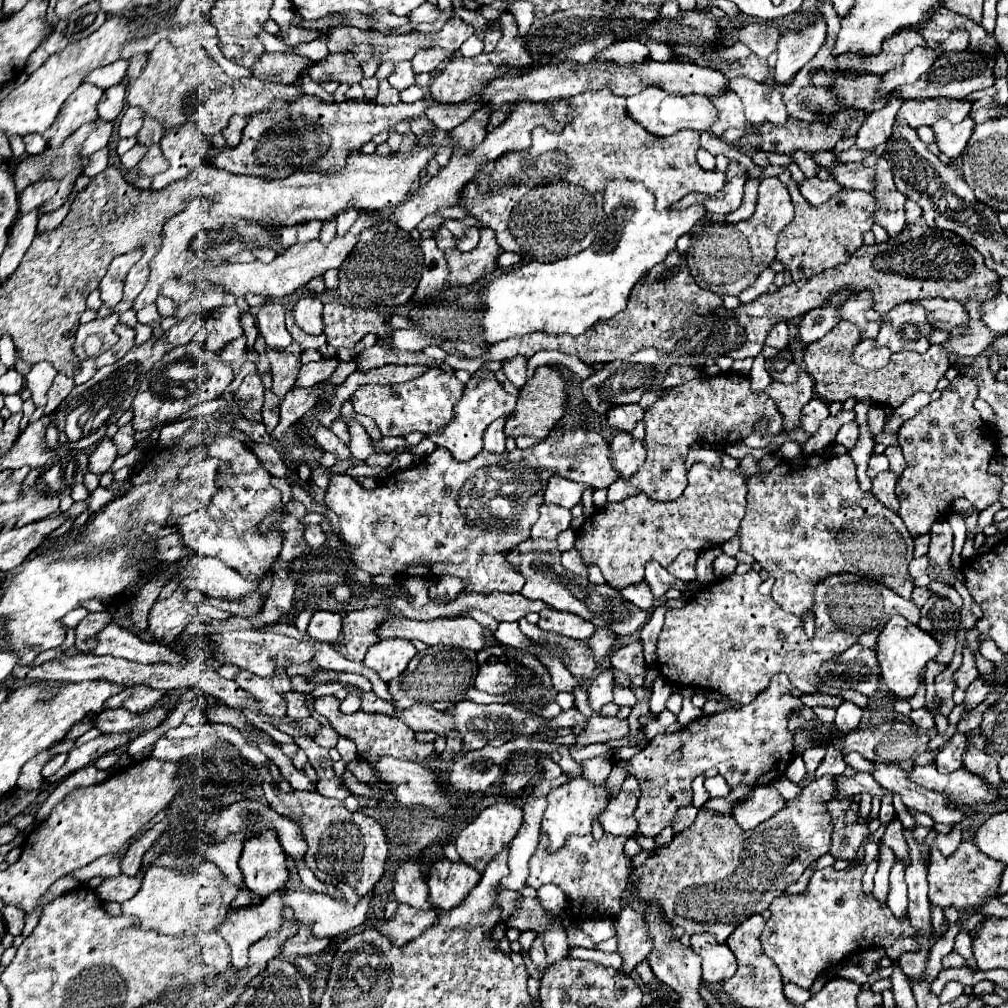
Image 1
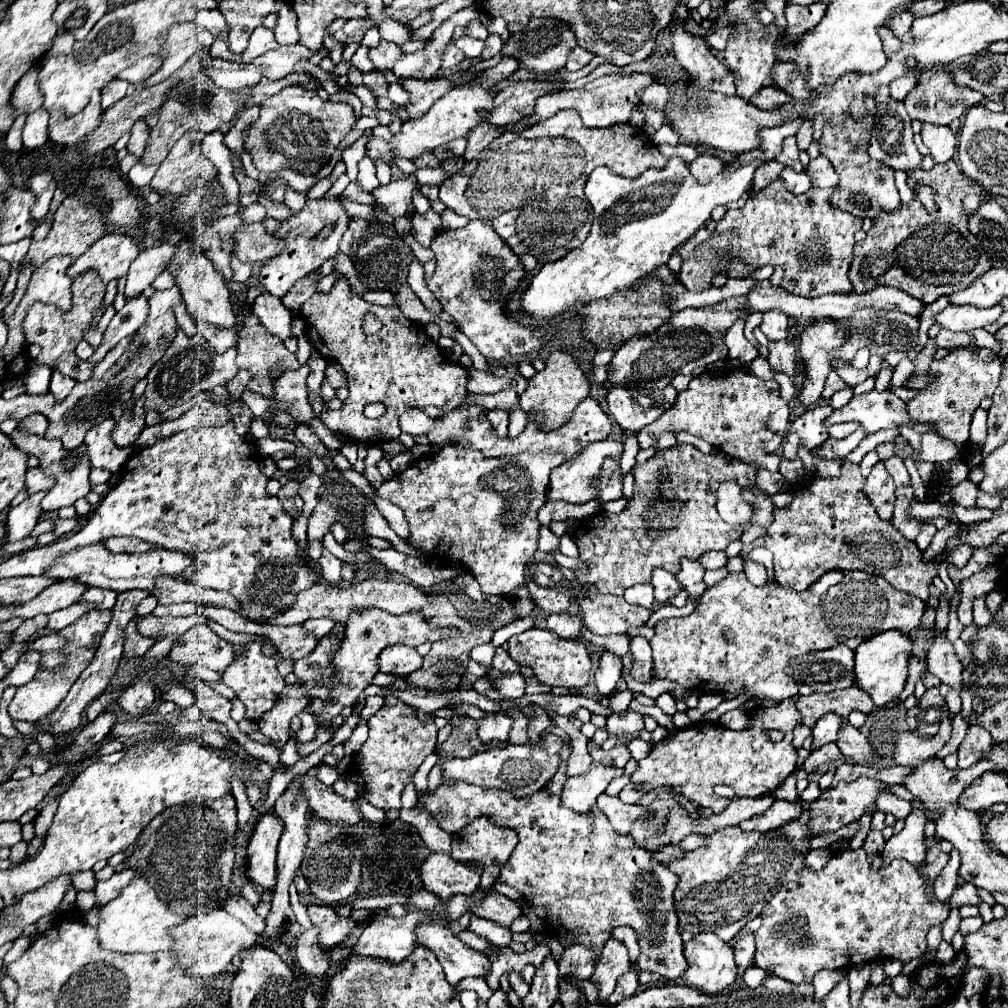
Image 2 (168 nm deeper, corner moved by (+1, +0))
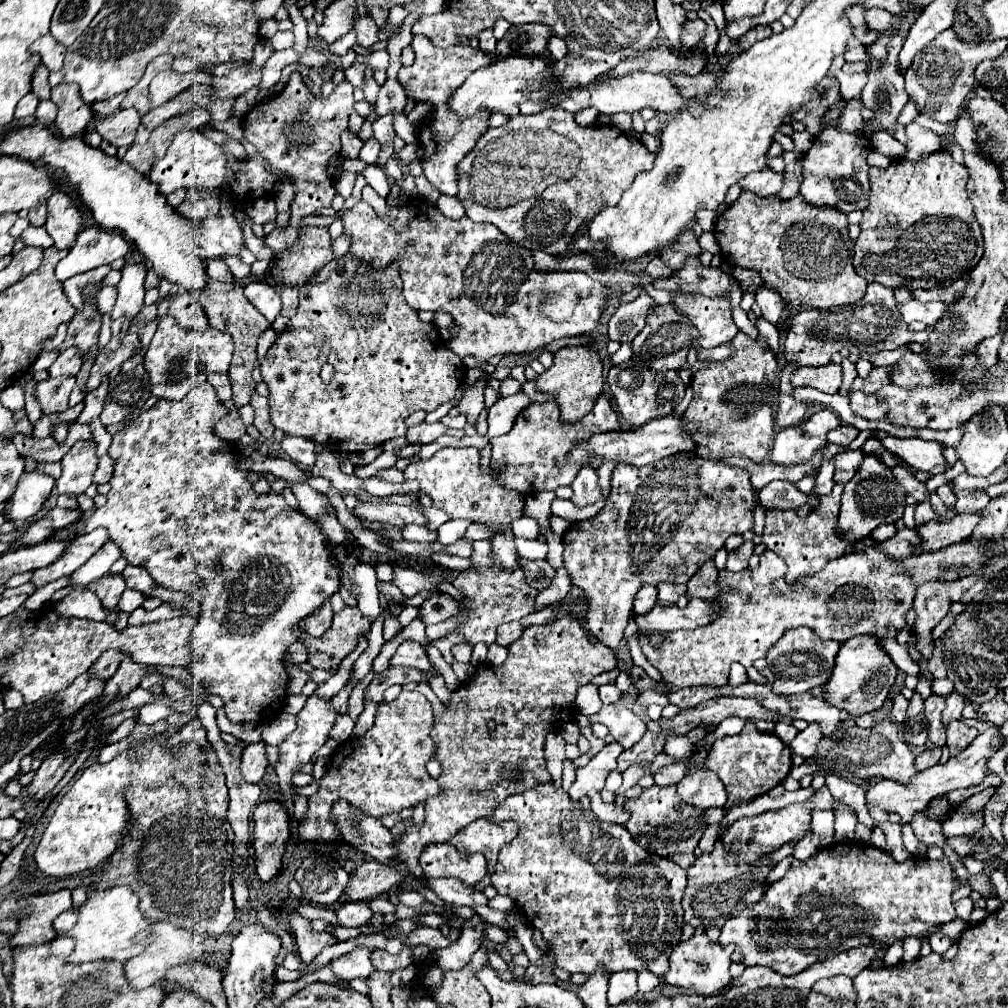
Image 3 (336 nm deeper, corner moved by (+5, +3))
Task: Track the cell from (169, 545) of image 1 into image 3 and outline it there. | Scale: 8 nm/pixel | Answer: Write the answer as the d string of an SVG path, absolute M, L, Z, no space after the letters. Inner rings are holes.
M95 528L89 534L77 536L71 544L67 554L63 554L63 558L59 558L53 566L47 566L43 570L35 570L31 576L31 584L35 584L35 588L41 588L57 578L69 576L73 574L77 568L81 568L103 544L107 544L111 538L107 534L107 530L103 528Z

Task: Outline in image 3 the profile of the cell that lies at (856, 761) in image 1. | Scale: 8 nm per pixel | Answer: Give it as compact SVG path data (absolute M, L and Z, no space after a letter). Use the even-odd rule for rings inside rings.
M811 722L803 732L799 732L795 736L795 740L791 742L791 750L803 758L811 758L817 752L817 744L823 740L821 728L817 722Z

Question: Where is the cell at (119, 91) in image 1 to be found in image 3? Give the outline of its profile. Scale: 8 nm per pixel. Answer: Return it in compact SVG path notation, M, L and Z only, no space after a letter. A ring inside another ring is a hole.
M125 92L117 94L117 96L113 96L113 98L107 98L107 100L101 100L101 102L95 102L91 108L93 108L95 114L99 114L99 116L109 116L109 114L113 114L115 110L119 110L119 104L121 104L123 96L125 96Z

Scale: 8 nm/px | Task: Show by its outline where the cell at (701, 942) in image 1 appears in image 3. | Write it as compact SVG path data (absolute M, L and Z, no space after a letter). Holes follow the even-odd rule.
M695 934L687 942L679 942L669 958L669 972L663 976L667 984L685 988L687 992L697 992L697 994L719 994L731 984L731 948L719 946L717 942L711 942L705 934Z

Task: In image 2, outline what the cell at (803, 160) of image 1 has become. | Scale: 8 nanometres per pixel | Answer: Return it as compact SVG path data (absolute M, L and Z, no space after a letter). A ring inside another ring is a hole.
M789 137L789 139L783 143L783 151L781 151L781 155L777 157L777 163L785 165L785 167L793 167L795 171L803 171L803 165L799 163L799 149L797 149L795 137Z

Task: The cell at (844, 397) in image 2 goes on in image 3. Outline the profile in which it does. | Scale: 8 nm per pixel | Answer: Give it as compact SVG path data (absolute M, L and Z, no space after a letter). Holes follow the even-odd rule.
M843 358L841 366L843 366L843 386L841 386L839 394L843 394L843 396L849 396L849 388L851 388L851 382L857 378L857 372L855 372L855 364L853 364L849 358Z

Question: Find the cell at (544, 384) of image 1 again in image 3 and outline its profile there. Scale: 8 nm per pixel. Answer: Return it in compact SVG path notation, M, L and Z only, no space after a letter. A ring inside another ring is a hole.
M565 346L557 350L553 356L555 356L553 366L539 374L535 380L537 390L541 390L541 394L551 396L551 400L561 410L563 422L575 422L577 418L583 418L591 410L595 398L603 390L603 366L597 352L587 346Z

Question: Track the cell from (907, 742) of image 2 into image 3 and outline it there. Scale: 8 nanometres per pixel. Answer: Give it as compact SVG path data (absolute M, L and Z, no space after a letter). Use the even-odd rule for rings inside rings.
M953 692L953 694L947 696L947 708L943 710L943 726L947 726L951 720L959 720L961 718L963 702L965 702L965 698L961 694Z

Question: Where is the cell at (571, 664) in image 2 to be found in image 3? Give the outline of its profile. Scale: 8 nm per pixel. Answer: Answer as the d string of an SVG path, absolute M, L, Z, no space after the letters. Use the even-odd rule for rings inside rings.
M561 616L552 624L539 626L527 626L521 634L519 640L507 646L509 656L501 666L479 666L473 680L467 682L465 690L455 690L451 698L451 706L447 706L447 712L435 720L435 726L431 730L431 738L435 742L435 752L433 760L441 762L441 776L437 778L439 784L445 788L441 798L431 798L425 802L425 820L423 824L409 824L405 832L397 838L395 842L395 864L381 864L375 860L365 860L355 876L351 878L343 898L351 902L359 900L369 900L379 896L381 892L387 892L389 888L397 886L405 876L413 874L417 868L417 860L421 850L431 844L431 842L447 842L457 830L467 826L469 822L477 818L485 818L491 814L491 810L501 804L507 796L519 794L525 790L531 790L543 782L551 782L551 776L545 768L545 756L543 756L543 742L545 734L551 726L563 726L565 722L571 720L571 712L575 708L575 697L577 690L591 682L593 676L613 670L617 666L615 656L611 654L609 648L601 646L599 642L595 644L589 632L573 618ZM493 718L497 722L495 732L487 734L487 720ZM509 770L521 770L523 780L519 784L497 784L497 780L511 780Z

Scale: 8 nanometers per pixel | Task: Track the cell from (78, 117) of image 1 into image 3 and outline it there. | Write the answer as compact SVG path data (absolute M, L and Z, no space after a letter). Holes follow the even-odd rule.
M59 84L51 90L51 102L57 104L55 128L63 138L81 134L93 120L93 110L79 98L77 84Z

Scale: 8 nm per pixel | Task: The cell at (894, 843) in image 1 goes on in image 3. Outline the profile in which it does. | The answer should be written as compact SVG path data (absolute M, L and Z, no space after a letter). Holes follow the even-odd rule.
M865 842L833 844L825 850L819 850L809 860L793 860L787 874L765 890L753 912L739 914L725 922L719 944L735 946L731 956L733 962L741 962L745 966L761 964L783 976L795 976L815 962L827 960L839 952L873 944L891 946L899 940L919 936L933 926L951 922L955 918L951 892L953 868L947 856L941 860L907 858L905 862L897 862L891 854Z

